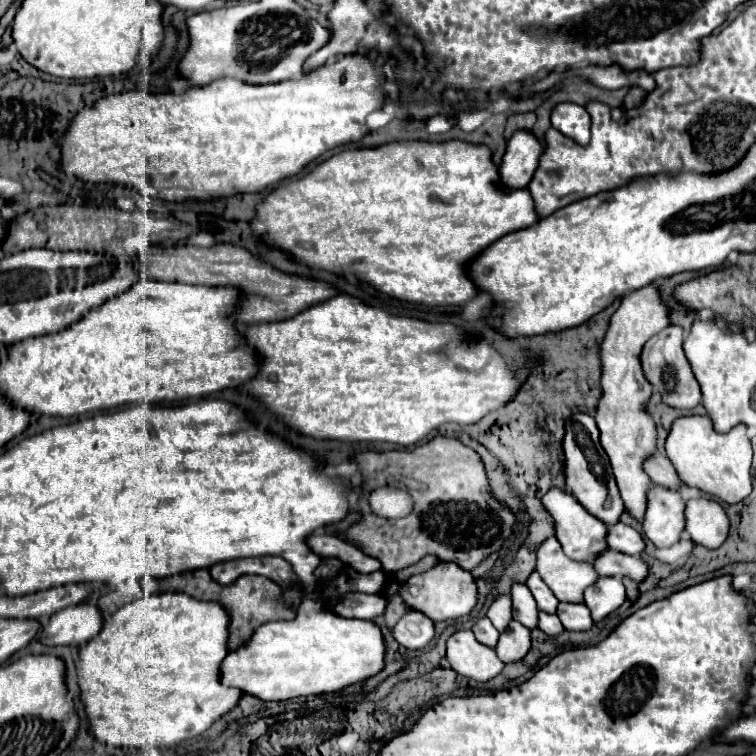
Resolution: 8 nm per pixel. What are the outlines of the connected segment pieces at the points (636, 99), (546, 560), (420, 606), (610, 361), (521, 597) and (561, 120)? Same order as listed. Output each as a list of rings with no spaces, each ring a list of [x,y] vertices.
[[[634,86],[634,88],[630,90],[630,94],[626,96],[626,100],[624,100],[624,108],[626,108],[626,110],[630,110],[630,108],[640,106],[640,104],[642,104],[642,100],[644,100],[644,96],[646,96],[646,92],[644,92],[642,88]]]
[[[548,538],[538,548],[536,572],[560,602],[574,604],[584,602],[584,590],[598,580],[598,572],[592,564],[576,564],[574,560],[568,560],[556,538]]]
[[[438,562],[434,568],[430,568],[428,572],[424,574],[418,574],[418,576],[412,576],[408,580],[408,586],[402,590],[402,586],[394,580],[390,580],[384,596],[394,596],[396,592],[402,592],[404,600],[414,608],[414,610],[420,610],[428,616],[432,616],[436,622],[440,620],[454,620],[454,618],[460,618],[460,616],[466,616],[472,612],[472,608],[476,606],[478,602],[478,586],[476,586],[476,578],[468,572],[468,570],[462,570],[458,564],[454,562]]]
[[[654,282],[622,298],[622,304],[614,312],[602,344],[604,372],[602,372],[602,398],[600,398],[600,410],[596,412],[596,424],[600,428],[600,442],[610,458],[612,472],[620,488],[624,506],[628,514],[640,524],[644,522],[644,514],[648,508],[648,490],[652,486],[652,480],[644,470],[644,462],[658,452],[656,428],[652,424],[652,418],[644,410],[644,404],[652,394],[652,384],[648,384],[646,380],[640,354],[644,344],[656,332],[664,330],[668,324],[670,324],[670,308],[662,302],[660,286]]]
[[[524,584],[512,586],[512,606],[514,606],[514,620],[518,620],[528,630],[534,630],[538,626],[538,606],[532,598],[532,592]]]
[[[560,102],[552,108],[552,126],[580,146],[590,142],[590,116],[584,106],[574,102]]]

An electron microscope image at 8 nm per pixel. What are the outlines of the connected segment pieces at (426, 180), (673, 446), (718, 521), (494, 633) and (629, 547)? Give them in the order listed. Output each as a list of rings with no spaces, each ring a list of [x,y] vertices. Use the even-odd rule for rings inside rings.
[[[404,140],[404,142],[390,142],[382,144],[378,148],[360,148],[360,150],[344,150],[326,162],[318,164],[308,176],[292,178],[281,182],[281,185],[268,194],[268,198],[256,208],[258,216],[256,222],[252,222],[252,230],[260,234],[268,244],[278,246],[282,250],[288,250],[294,254],[296,260],[320,268],[320,270],[330,270],[340,276],[356,276],[376,290],[398,298],[398,300],[408,300],[408,302],[418,302],[418,304],[428,304],[428,306],[446,306],[446,304],[456,304],[462,306],[470,302],[474,296],[478,296],[478,286],[468,274],[470,262],[484,252],[490,244],[500,240],[506,234],[530,228],[540,220],[536,212],[536,204],[532,200],[532,194],[528,188],[504,188],[500,180],[500,170],[492,160],[492,150],[486,144],[470,144],[464,140],[448,140],[448,142],[420,142],[420,140]]]
[[[684,416],[674,420],[666,438],[666,454],[678,476],[690,486],[700,488],[706,494],[714,494],[728,504],[744,500],[752,492],[752,444],[748,438],[748,426],[738,424],[728,434],[714,430],[710,416]]]
[[[690,498],[686,502],[686,530],[682,534],[681,539],[685,539],[685,533],[690,534],[690,538],[706,548],[720,548],[730,532],[730,518],[724,512],[724,508],[716,502],[716,500],[708,500],[708,498]]]
[[[480,618],[474,626],[472,626],[472,632],[476,634],[476,640],[482,642],[484,646],[490,646],[494,648],[498,644],[498,636],[500,632],[492,626],[492,622],[488,618]]]
[[[618,522],[614,526],[608,526],[608,546],[610,550],[622,552],[622,554],[640,556],[646,548],[646,542],[642,534],[638,534],[632,526]]]

